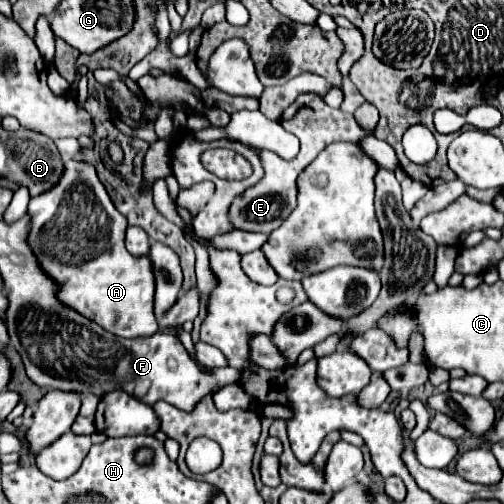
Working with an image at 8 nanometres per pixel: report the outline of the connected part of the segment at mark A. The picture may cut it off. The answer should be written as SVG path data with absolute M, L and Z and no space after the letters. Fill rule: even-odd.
M65 161L61 183L29 201L29 235L27 243L37 257L39 267L61 283L57 299L95 321L117 337L151 337L159 331L153 315L155 279L149 257L133 257L125 249L125 217L117 213L95 167L81 161ZM63 203L65 203L65 237L63 237ZM69 239L91 239L91 247L67 243Z

